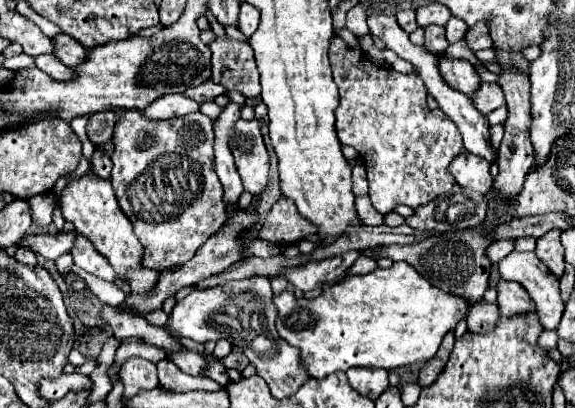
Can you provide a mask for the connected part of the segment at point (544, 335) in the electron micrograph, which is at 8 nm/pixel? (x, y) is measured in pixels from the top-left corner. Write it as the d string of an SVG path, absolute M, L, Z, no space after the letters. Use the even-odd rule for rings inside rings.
M543 330L541 332L541 336L539 336L539 346L543 348L543 350L553 350L553 348L557 348L557 332L555 330Z

